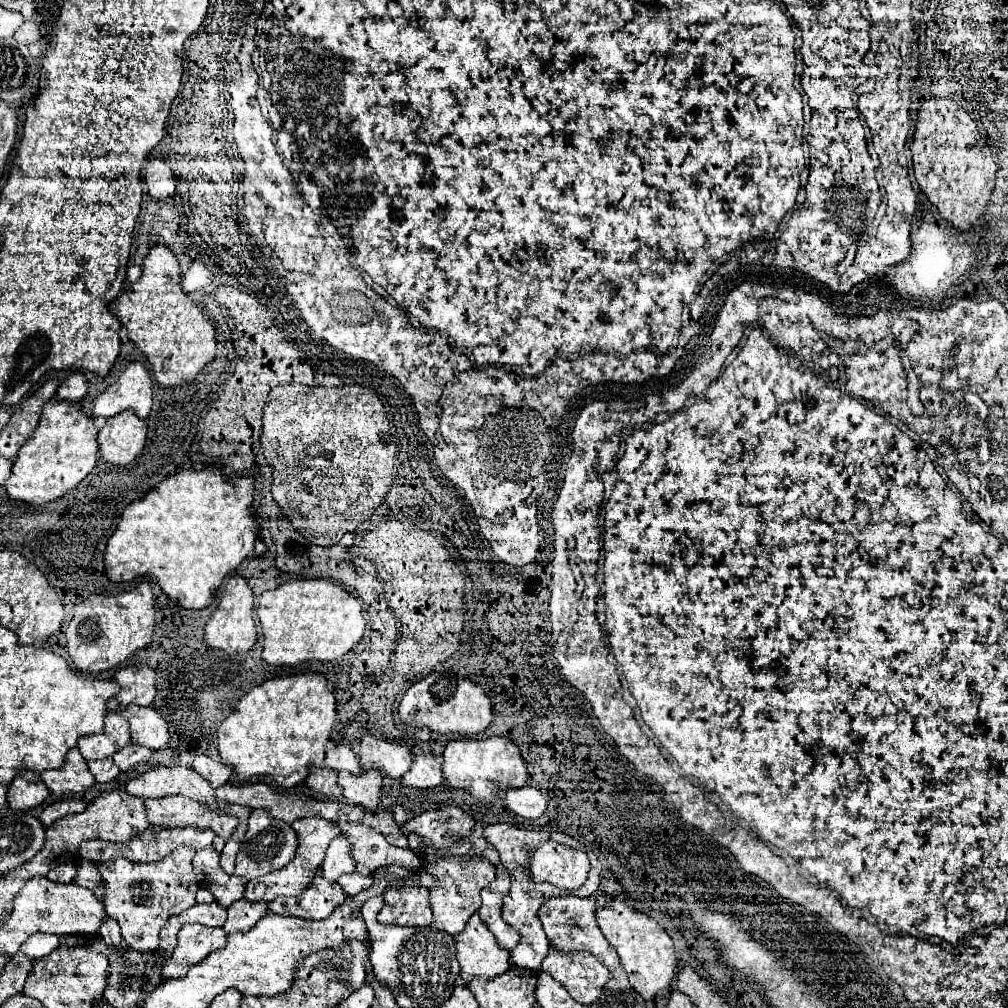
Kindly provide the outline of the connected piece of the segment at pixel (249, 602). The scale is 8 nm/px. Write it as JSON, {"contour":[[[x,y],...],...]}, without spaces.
{"contour":[[[230,576],[224,584],[220,604],[206,624],[206,630],[204,630],[206,642],[212,648],[218,648],[226,654],[248,652],[256,644],[256,636],[258,636],[256,626],[254,626],[254,618],[252,618],[252,606],[254,606],[254,594],[252,594],[248,582],[242,576]]]}

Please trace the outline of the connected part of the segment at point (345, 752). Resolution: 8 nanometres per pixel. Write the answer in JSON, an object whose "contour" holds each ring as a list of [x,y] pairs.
{"contour":[[[338,744],[338,746],[328,748],[324,764],[328,768],[332,768],[332,770],[348,770],[352,774],[360,774],[362,772],[358,756],[352,752],[352,748],[348,744]]]}

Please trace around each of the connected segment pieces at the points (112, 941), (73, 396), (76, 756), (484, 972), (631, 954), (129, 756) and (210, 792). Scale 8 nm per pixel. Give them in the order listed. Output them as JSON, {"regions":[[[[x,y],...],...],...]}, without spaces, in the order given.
{"regions":[[[[106,916],[106,918],[102,920],[102,924],[100,924],[100,928],[98,928],[98,934],[104,938],[104,942],[106,942],[108,946],[122,946],[122,942],[124,942],[124,938],[122,938],[122,934],[120,934],[118,922],[116,922],[114,918],[110,918],[110,916]]],[[[76,370],[76,372],[72,372],[72,374],[60,384],[60,388],[58,388],[58,392],[56,392],[56,398],[58,398],[58,400],[78,402],[78,400],[84,398],[86,390],[88,390],[88,380],[86,380],[86,376],[84,376],[80,370]]],[[[72,748],[66,756],[66,762],[58,770],[44,770],[42,780],[54,794],[72,794],[82,792],[94,786],[94,776],[90,774],[84,756],[78,748]]],[[[474,914],[466,928],[454,936],[456,960],[460,964],[460,978],[468,984],[476,978],[492,980],[510,968],[508,952],[498,946],[494,934]]],[[[614,898],[606,904],[596,904],[596,920],[610,946],[618,952],[632,988],[640,992],[642,998],[648,1002],[668,994],[676,968],[676,956],[672,948],[672,938],[668,936],[664,926],[660,926],[648,914],[634,910],[620,898]]],[[[126,744],[120,752],[116,752],[112,758],[120,766],[120,770],[128,770],[130,766],[138,762],[146,762],[152,756],[152,750],[140,744]]],[[[160,766],[144,772],[142,776],[130,780],[126,790],[142,798],[162,798],[170,794],[188,796],[204,806],[218,806],[214,800],[214,788],[190,766]]]]}

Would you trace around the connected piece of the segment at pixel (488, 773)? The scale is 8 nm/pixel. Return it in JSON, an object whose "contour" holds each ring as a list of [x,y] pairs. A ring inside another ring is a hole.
{"contour":[[[490,736],[482,740],[476,738],[450,740],[444,750],[442,772],[452,788],[462,788],[480,802],[492,802],[494,798],[502,798],[508,786],[522,786],[528,780],[528,772],[524,768],[520,750],[506,736]]]}

